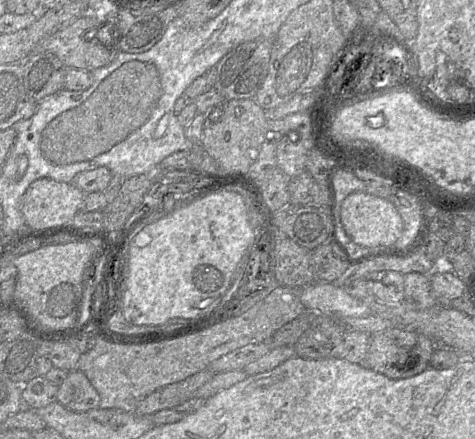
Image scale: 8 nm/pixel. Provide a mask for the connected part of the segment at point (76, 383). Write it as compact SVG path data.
M80 370L70 371L58 387L57 401L68 409L85 412L100 407L100 396Z

